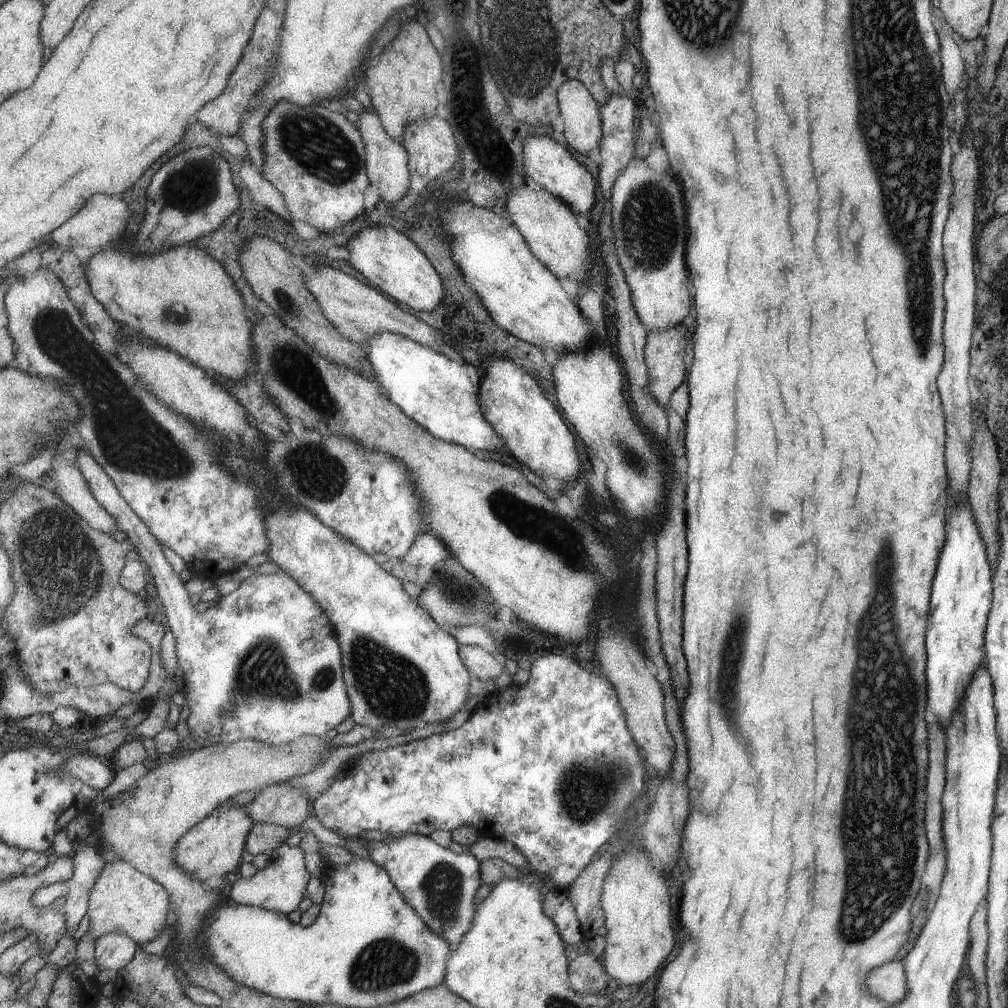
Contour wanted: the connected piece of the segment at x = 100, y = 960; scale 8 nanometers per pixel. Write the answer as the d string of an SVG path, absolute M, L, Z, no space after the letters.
M109 932L97 940L97 962L95 968L101 970L123 970L139 952L139 944L133 936L125 932Z

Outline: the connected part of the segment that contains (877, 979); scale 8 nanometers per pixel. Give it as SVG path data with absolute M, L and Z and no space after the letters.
M887 962L871 968L865 974L865 984L869 984L869 992L873 992L873 996L881 996L881 1002L899 1002L905 994L901 962Z

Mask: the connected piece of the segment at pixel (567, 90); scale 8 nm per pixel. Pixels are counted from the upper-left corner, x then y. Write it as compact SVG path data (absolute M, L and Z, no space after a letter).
M569 80L561 86L559 102L563 122L567 124L567 144L581 156L597 150L605 132L601 122L601 108L597 106L593 94L585 90L579 80Z

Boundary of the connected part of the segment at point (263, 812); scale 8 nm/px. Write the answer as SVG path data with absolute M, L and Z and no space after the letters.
M283 784L269 786L249 806L255 824L275 824L281 828L297 828L309 816L311 804L303 790L287 788Z

